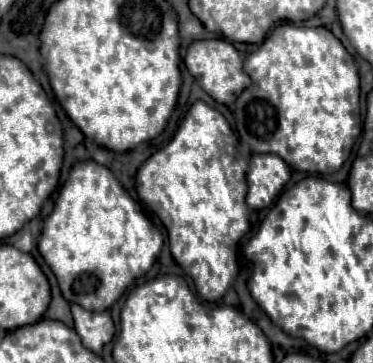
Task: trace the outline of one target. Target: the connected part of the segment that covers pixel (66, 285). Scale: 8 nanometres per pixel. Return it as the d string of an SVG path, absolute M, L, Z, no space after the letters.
M86 160L72 166L68 180L60 188L54 210L44 220L38 250L56 276L58 288L68 302L80 304L86 310L102 312L108 310L134 280L142 278L152 268L156 256L162 250L162 244L164 240L160 228L144 214L144 208L120 186L116 176L106 166L94 160Z

